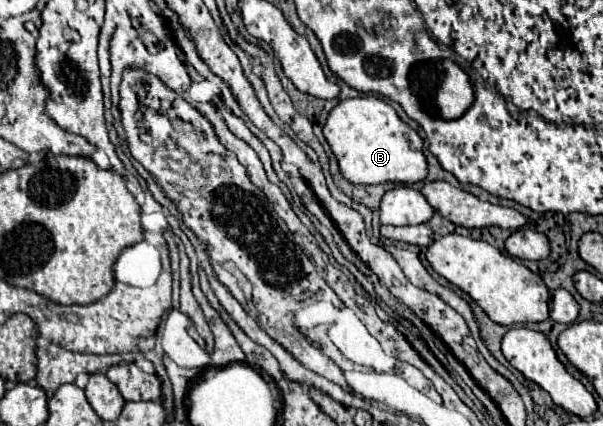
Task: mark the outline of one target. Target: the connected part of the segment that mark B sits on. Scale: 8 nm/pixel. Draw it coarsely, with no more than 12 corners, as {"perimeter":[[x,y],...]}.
{"perimeter":[[375,96],[323,134],[351,184],[425,180],[421,136]]}

